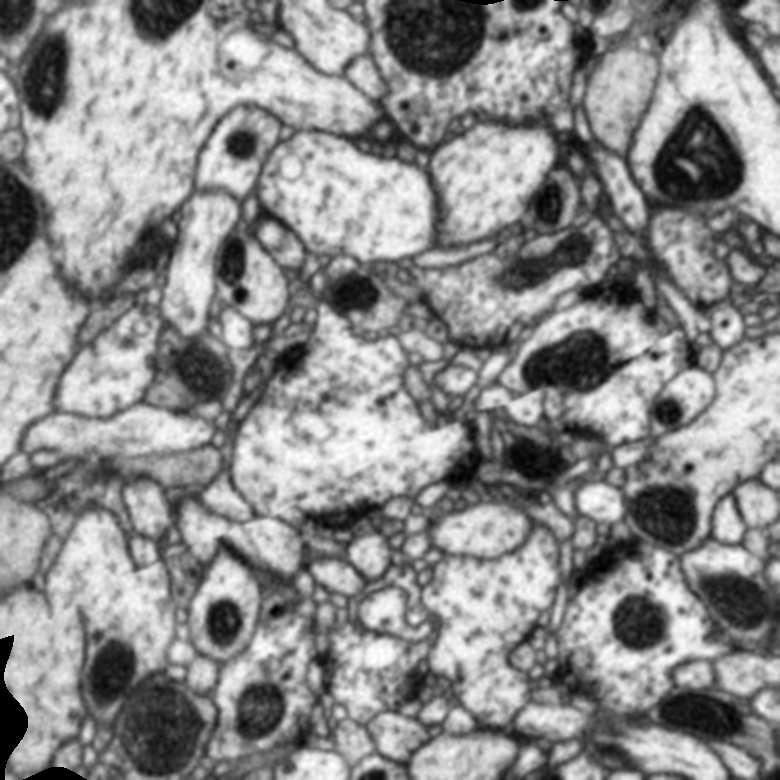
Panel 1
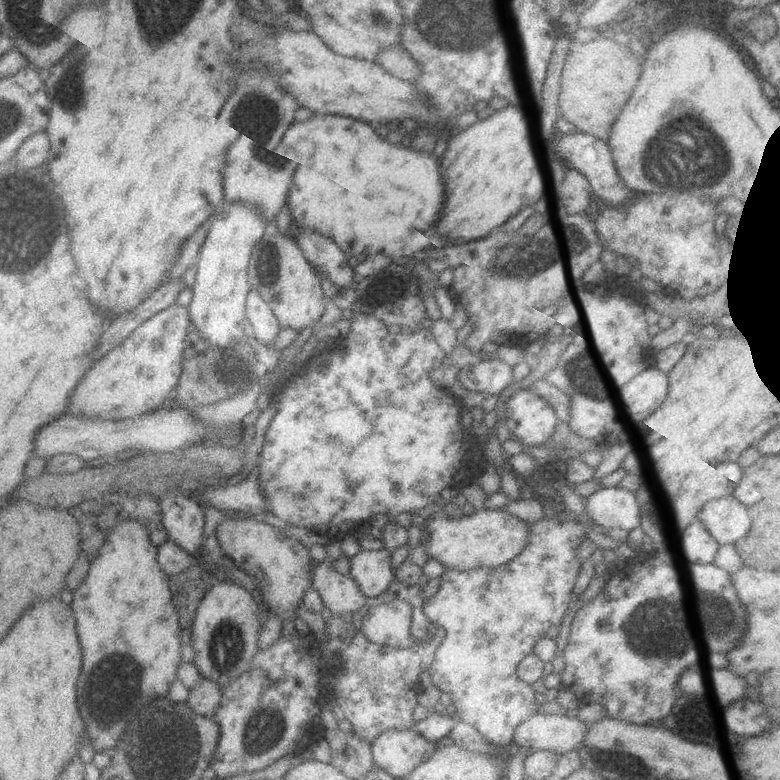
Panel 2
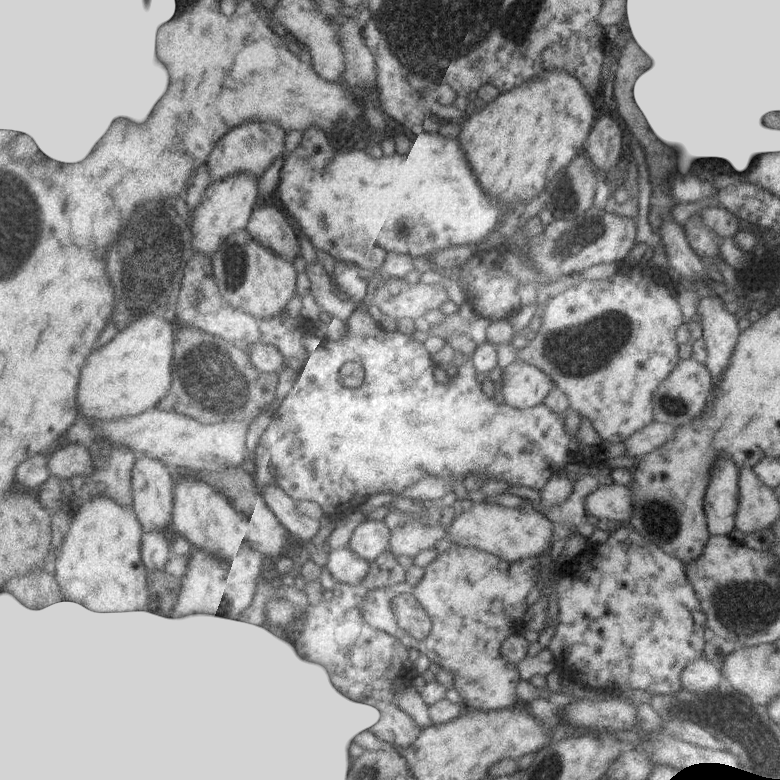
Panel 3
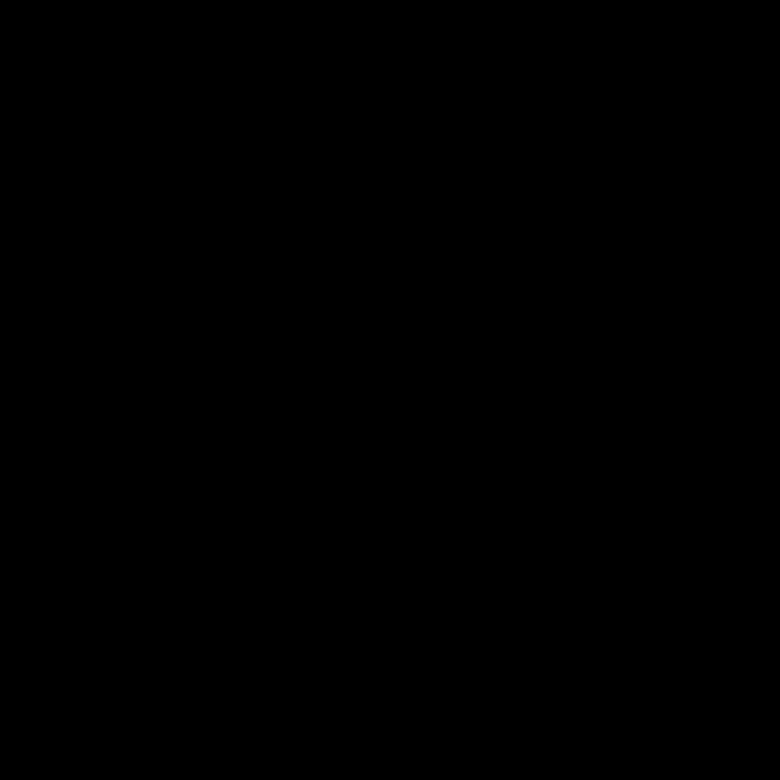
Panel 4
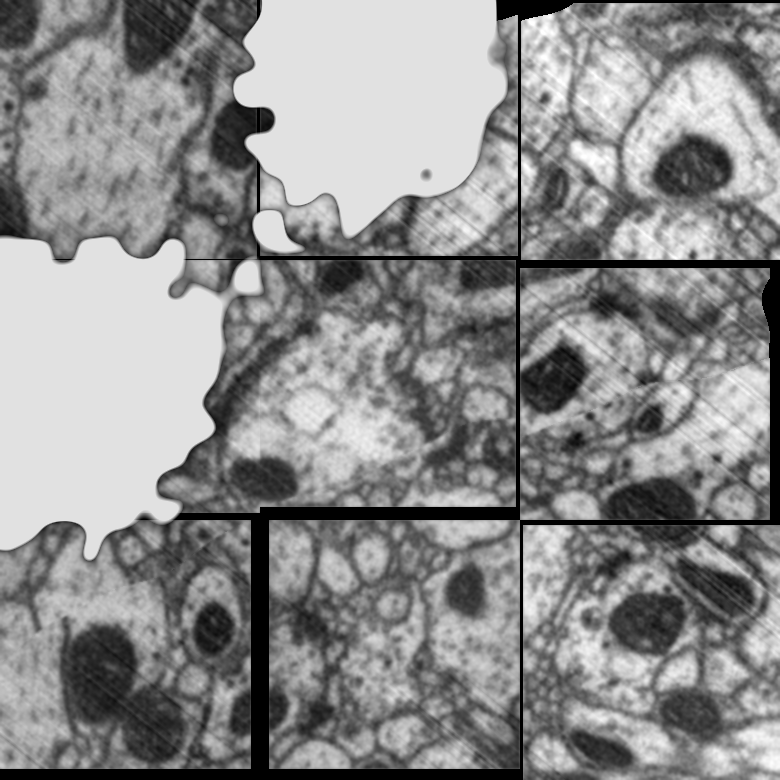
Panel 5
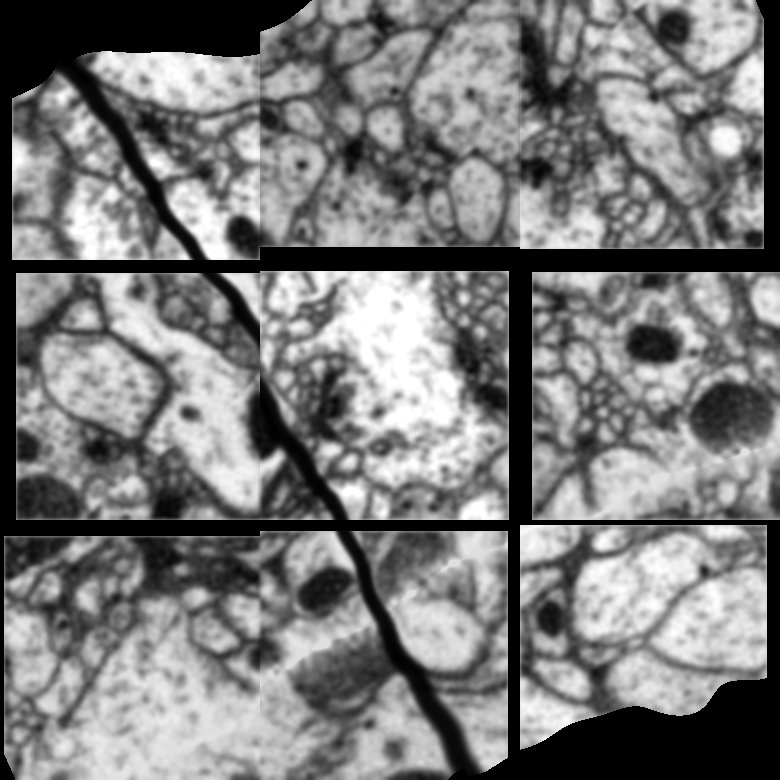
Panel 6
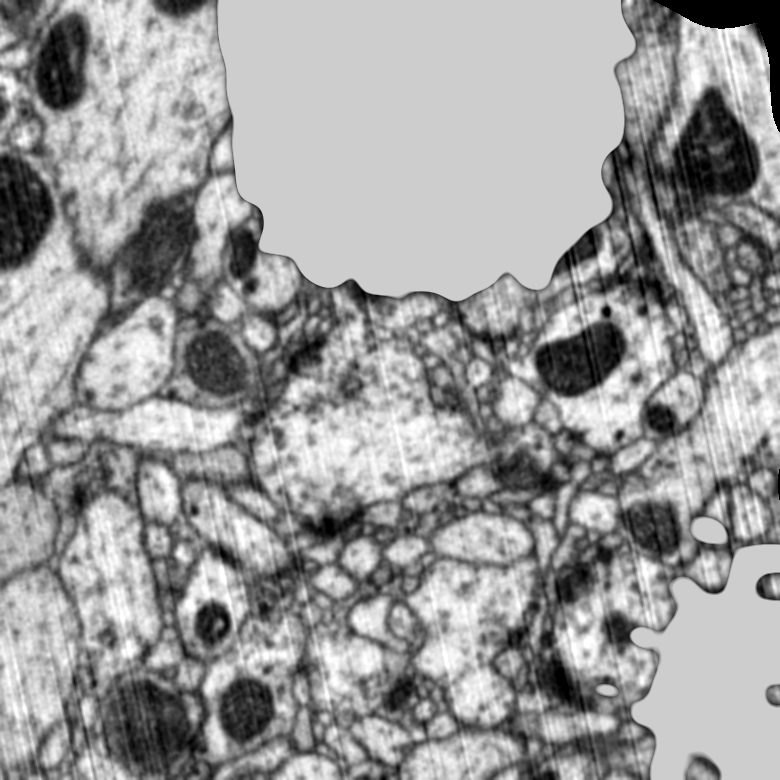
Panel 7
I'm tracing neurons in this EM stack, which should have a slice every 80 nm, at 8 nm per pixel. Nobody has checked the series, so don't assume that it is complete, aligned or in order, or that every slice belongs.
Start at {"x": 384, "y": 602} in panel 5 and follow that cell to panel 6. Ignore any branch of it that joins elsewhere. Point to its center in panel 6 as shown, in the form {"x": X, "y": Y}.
{"x": 520, "y": 225}

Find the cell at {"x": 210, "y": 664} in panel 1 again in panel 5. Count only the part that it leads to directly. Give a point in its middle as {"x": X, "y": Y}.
{"x": 194, "y": 682}

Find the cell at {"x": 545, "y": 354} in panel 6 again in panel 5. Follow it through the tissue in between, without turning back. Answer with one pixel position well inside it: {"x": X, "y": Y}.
{"x": 373, "y": 553}

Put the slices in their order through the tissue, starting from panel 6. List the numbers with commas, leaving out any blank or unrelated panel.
6, 3, 7, 1, 2, 5

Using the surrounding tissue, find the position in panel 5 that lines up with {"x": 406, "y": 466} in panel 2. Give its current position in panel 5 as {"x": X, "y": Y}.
{"x": 368, "y": 453}

